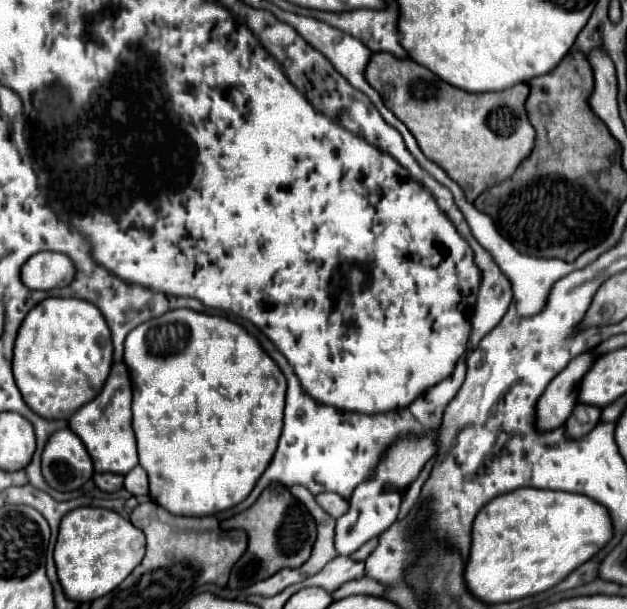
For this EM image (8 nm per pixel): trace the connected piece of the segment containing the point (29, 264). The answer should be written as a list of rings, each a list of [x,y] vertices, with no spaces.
[[[36,253],[22,267],[22,281],[30,289],[56,289],[72,283],[76,267],[68,255],[62,253]]]

